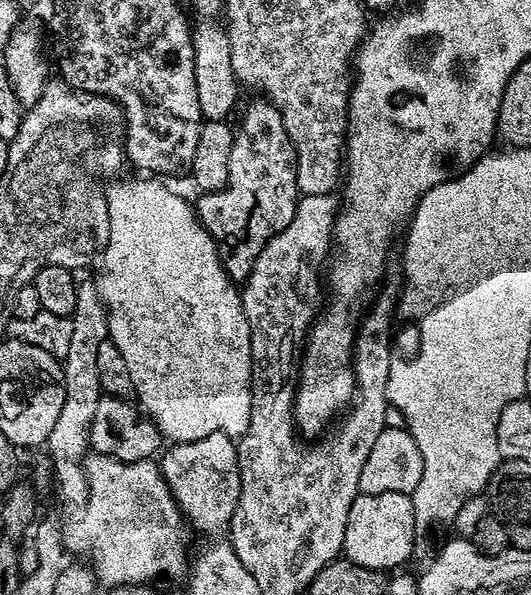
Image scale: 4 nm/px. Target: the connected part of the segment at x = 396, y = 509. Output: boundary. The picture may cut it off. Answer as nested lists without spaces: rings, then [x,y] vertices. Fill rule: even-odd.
[[[384,491],[380,495],[359,493],[348,511],[342,553],[345,560],[375,571],[394,571],[414,553],[414,537],[419,536],[414,518],[414,499],[409,493]]]

